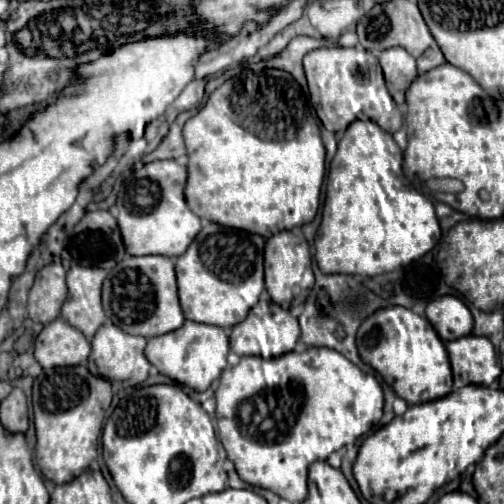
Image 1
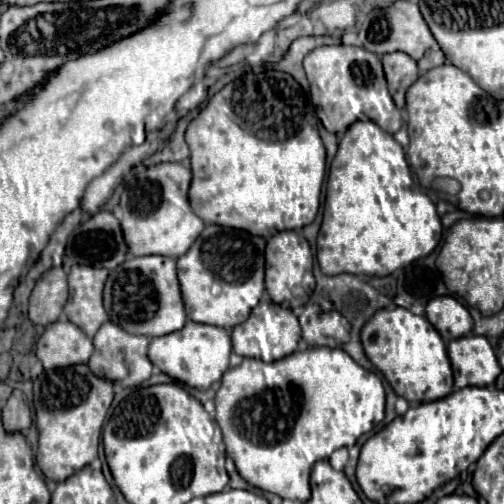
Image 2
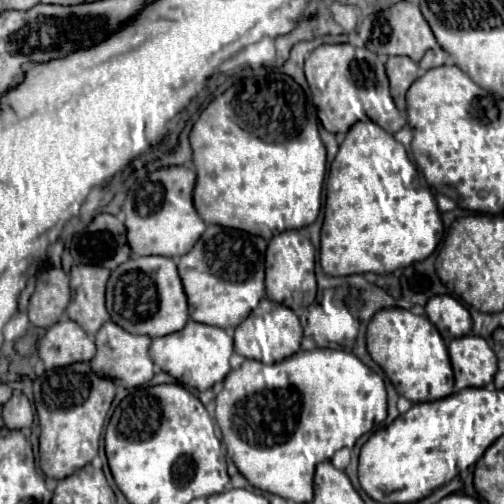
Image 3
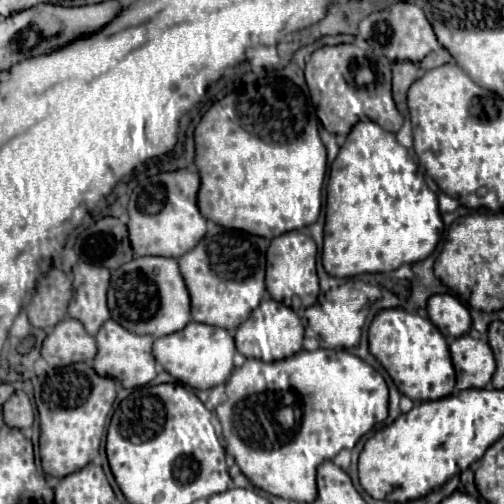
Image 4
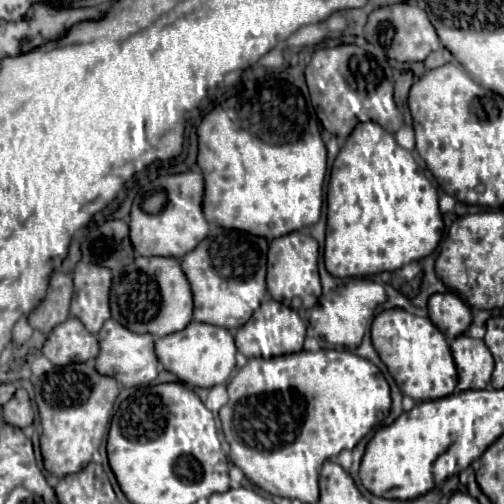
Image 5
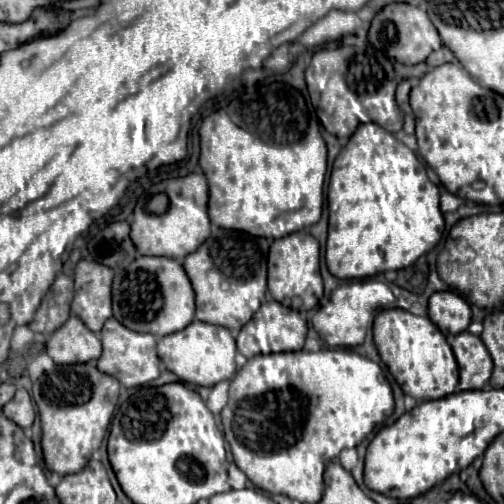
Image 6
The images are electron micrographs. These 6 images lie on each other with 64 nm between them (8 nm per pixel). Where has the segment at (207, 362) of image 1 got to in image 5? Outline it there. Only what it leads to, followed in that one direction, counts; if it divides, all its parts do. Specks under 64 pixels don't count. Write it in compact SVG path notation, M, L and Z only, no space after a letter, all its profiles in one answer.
M192 320L180 332L158 338L154 350L165 370L176 374L180 382L198 386L198 388L212 388L216 384L226 384L236 366L236 362L234 362L236 346L234 346L232 334L226 328L196 322L196 320Z

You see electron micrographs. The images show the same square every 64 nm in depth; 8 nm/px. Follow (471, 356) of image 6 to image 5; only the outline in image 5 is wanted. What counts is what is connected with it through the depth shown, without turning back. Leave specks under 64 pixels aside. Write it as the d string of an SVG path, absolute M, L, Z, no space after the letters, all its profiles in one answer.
M460 334L450 346L458 370L458 390L486 388L494 370L494 360L484 340Z

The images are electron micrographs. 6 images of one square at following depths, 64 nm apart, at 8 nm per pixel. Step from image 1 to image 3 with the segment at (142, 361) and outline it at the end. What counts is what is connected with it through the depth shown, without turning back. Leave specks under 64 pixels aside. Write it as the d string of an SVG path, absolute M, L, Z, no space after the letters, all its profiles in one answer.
M108 320L96 334L98 352L92 358L90 366L98 376L110 378L116 384L122 384L124 388L142 386L142 384L150 382L154 376L154 362L148 354L150 344L152 344L150 336L132 336L130 332L124 332L124 328L120 328L118 324L112 324L112 320Z

